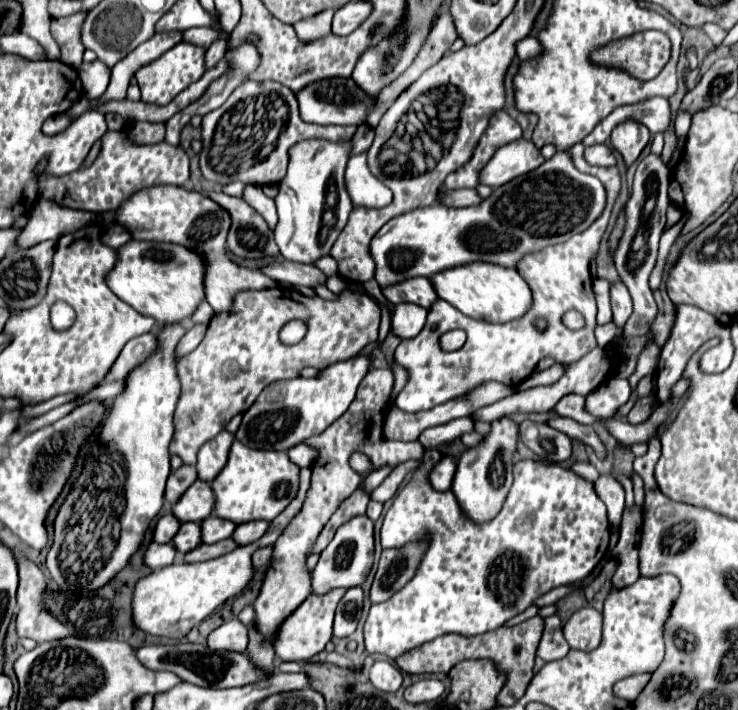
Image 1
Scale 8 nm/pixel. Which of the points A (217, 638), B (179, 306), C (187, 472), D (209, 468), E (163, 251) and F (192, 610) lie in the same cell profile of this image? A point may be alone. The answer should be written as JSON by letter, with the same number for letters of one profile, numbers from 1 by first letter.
{"A":1,"B":2,"C":3,"D":4,"E":2,"F":5}

